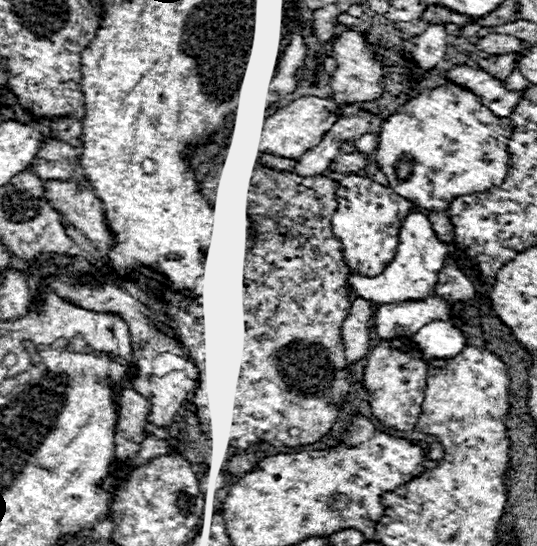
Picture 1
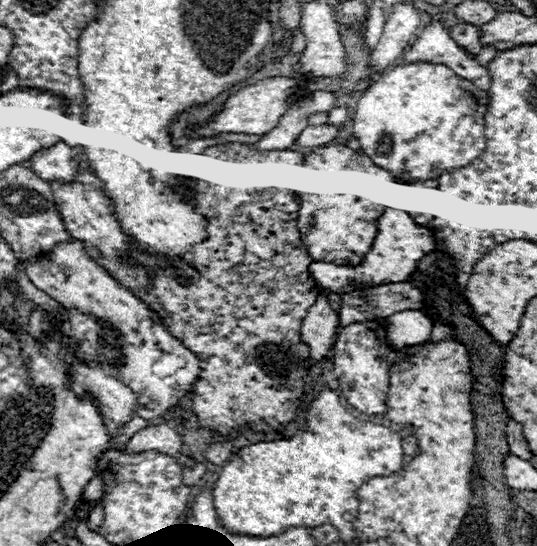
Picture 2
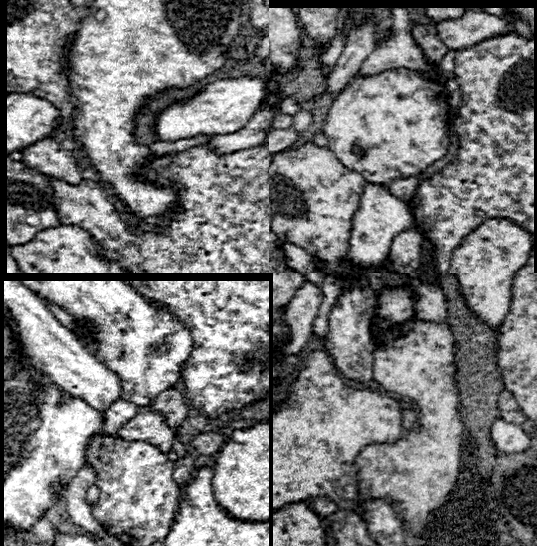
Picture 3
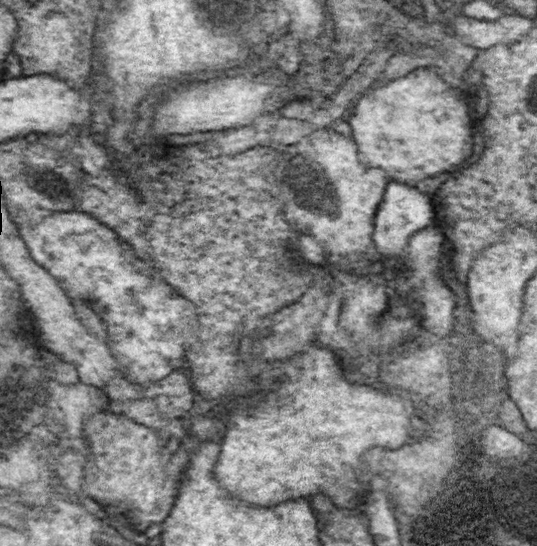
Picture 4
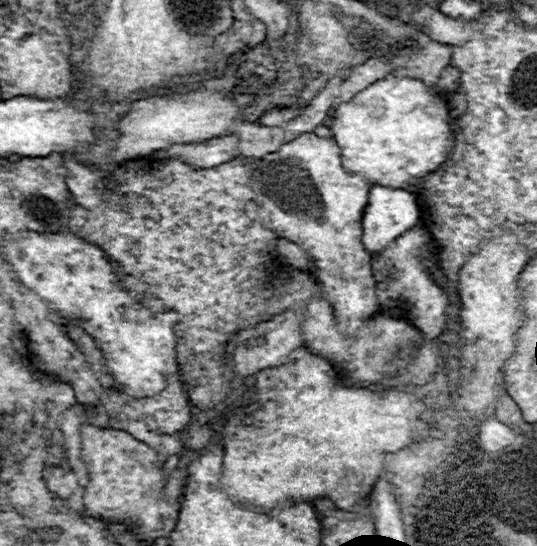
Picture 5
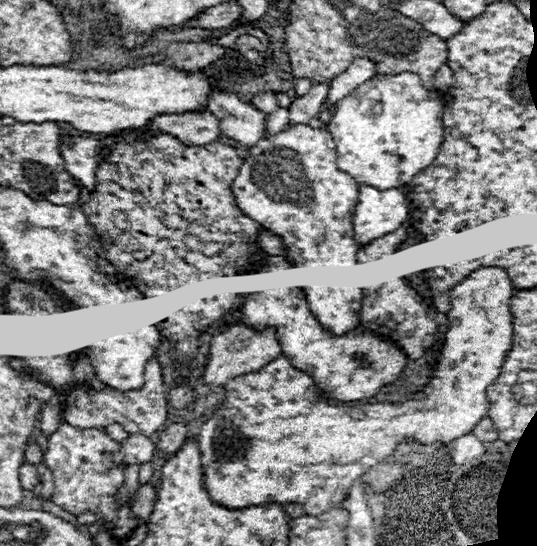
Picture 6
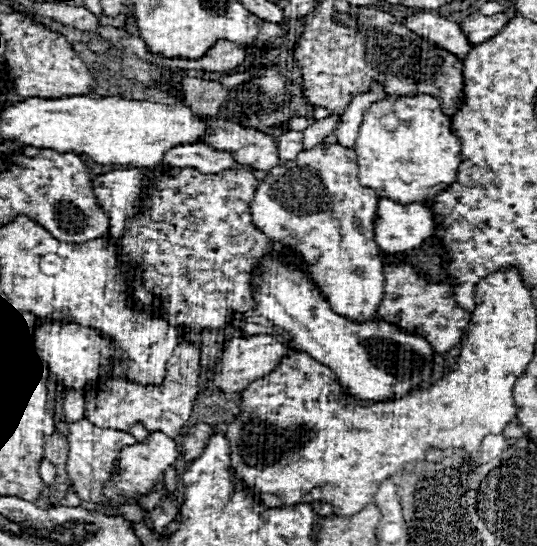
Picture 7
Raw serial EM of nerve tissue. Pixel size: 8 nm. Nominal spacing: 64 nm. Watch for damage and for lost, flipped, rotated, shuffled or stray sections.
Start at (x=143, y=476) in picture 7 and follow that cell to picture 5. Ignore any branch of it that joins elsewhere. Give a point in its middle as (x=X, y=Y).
(x=172, y=445)

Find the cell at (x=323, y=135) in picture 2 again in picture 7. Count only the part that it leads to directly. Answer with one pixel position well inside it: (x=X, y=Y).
(x=252, y=148)

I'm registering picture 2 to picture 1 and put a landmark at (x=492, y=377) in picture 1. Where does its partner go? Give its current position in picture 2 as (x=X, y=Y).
(x=464, y=364)

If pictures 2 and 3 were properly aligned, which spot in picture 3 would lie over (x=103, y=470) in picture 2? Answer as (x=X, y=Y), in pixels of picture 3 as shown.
(x=99, y=459)

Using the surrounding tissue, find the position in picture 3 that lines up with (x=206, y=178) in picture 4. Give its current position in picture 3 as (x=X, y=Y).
(x=192, y=185)

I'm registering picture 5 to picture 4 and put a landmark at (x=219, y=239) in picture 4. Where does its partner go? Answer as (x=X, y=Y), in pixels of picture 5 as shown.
(x=207, y=251)

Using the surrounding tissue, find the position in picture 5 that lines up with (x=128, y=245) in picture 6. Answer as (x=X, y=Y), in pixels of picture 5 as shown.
(x=143, y=273)

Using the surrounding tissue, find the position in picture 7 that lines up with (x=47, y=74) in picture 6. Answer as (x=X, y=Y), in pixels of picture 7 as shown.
(x=67, y=104)

